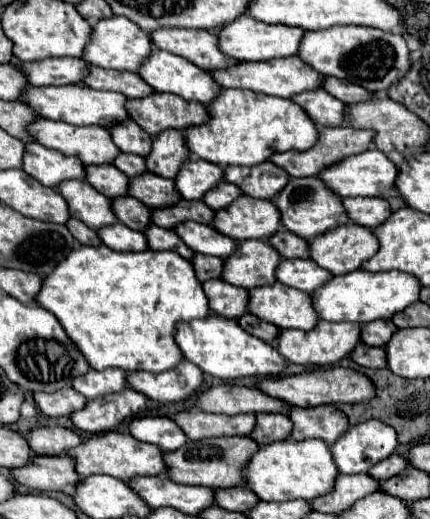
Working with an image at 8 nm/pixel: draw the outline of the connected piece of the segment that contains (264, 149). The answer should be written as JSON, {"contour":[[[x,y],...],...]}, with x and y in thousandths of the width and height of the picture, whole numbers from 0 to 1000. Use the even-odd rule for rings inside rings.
{"contour":[[[514,173],[481,204],[486,235],[430,250],[430,277],[444,297],[514,320],[588,320],[626,308],[640,293],[714,289],[737,274],[737,247],[714,220],[677,193],[616,185],[584,173]]]}

